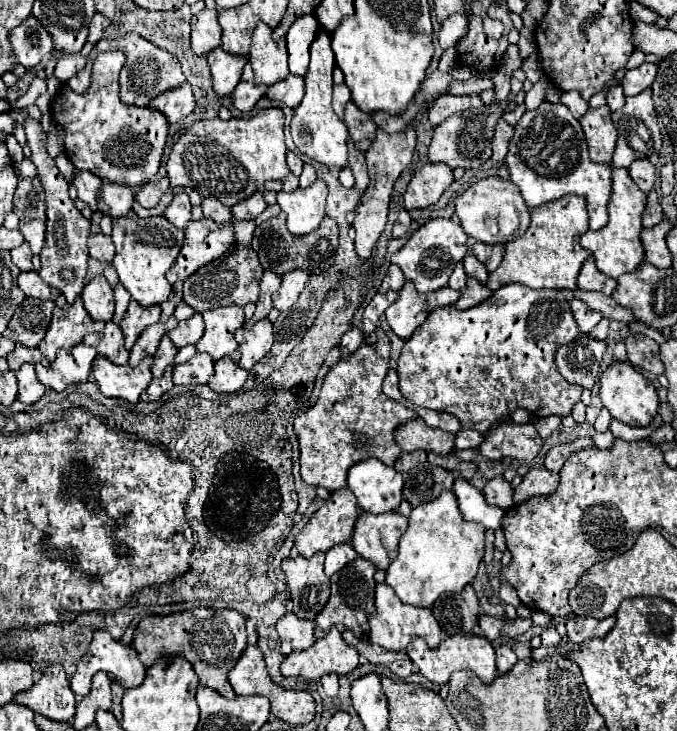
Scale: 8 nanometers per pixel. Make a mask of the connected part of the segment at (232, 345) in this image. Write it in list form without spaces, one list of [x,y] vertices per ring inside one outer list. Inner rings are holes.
[[[219,307],[201,313],[205,321],[205,333],[197,343],[199,353],[209,353],[213,361],[219,361],[225,355],[237,351],[235,331],[243,325],[243,309],[233,307]]]

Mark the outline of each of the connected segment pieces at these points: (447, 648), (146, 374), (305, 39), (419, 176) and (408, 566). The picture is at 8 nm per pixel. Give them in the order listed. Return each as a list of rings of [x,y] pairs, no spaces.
[[[451,635],[447,637],[437,649],[429,649],[429,645],[421,639],[415,637],[409,647],[407,647],[407,655],[411,657],[411,661],[419,667],[419,673],[425,675],[431,683],[435,685],[447,685],[451,673],[467,669],[473,671],[483,683],[491,683],[497,677],[497,669],[495,669],[495,651],[491,647],[489,639],[483,637],[467,637],[467,635]]]
[[[99,355],[93,361],[91,373],[105,397],[125,399],[131,405],[137,405],[143,391],[149,387],[153,379],[151,365],[153,365],[153,357],[145,357],[137,367],[129,367],[129,365],[119,367]]]
[[[303,15],[291,25],[291,29],[287,33],[291,75],[305,77],[307,65],[309,65],[309,47],[313,43],[313,37],[317,35],[317,29],[319,29],[319,23],[317,23],[315,15]]]
[[[427,163],[421,167],[411,183],[407,185],[407,191],[403,195],[405,209],[423,209],[439,201],[443,191],[453,183],[453,171],[447,165],[441,163]]]
[[[453,491],[415,507],[409,515],[409,529],[399,541],[399,555],[387,569],[387,585],[397,597],[415,607],[433,607],[443,593],[461,593],[469,585],[485,553],[485,527],[463,519]]]

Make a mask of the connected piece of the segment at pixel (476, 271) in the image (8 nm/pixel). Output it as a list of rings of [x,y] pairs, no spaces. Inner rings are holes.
[[[467,251],[465,259],[463,259],[463,265],[465,265],[465,273],[467,273],[467,275],[477,277],[481,283],[485,283],[485,281],[487,281],[485,265],[481,265],[481,261],[473,255],[473,251]]]

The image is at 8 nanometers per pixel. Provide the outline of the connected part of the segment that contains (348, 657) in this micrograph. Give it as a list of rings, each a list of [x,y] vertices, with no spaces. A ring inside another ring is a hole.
[[[333,627],[329,635],[317,639],[313,647],[305,651],[293,651],[281,663],[281,673],[285,677],[303,677],[317,681],[323,675],[347,675],[359,665],[357,649],[349,647],[339,629]]]

